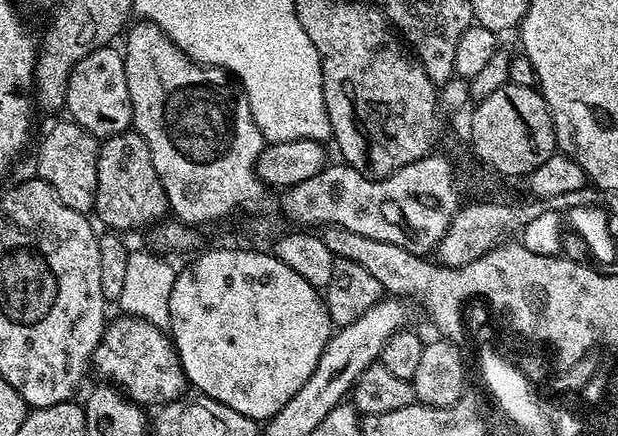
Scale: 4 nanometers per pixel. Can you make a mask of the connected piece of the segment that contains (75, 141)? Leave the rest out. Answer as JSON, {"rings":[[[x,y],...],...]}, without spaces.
{"rings":[[[69,119],[58,121],[46,133],[38,149],[38,173],[41,180],[52,187],[52,191],[72,211],[89,214],[96,199],[96,163],[99,138],[93,137],[87,129]]]}

